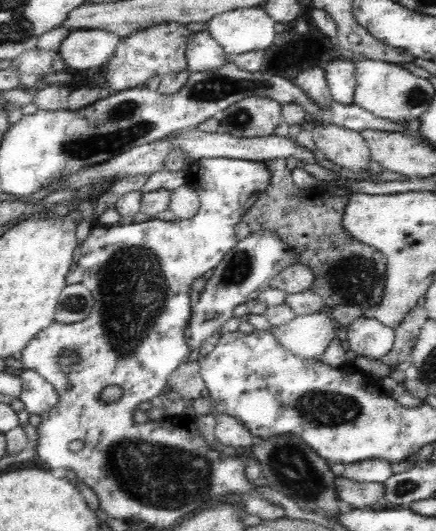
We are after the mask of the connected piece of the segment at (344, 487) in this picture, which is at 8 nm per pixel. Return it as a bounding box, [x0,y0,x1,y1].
[335,476,383,509]

